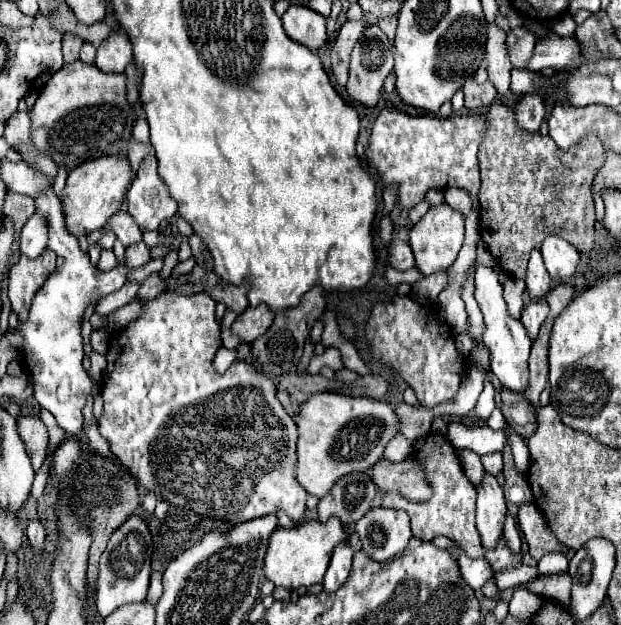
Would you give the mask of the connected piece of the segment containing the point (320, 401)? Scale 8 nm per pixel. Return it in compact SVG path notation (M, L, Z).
M314 394L300 406L298 424L298 482L314 496L326 496L346 474L366 472L384 454L386 444L400 434L400 420L386 400L350 398L342 394Z

